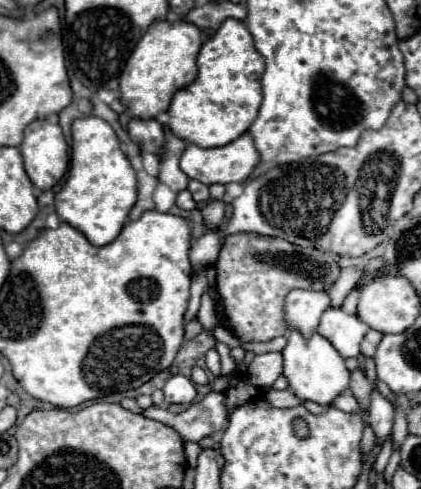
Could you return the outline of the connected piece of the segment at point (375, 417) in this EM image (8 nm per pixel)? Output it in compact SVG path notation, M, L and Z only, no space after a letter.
M372 391L372 405L368 409L368 425L376 435L376 445L382 445L384 439L392 433L394 423L394 407L392 403L380 393Z

